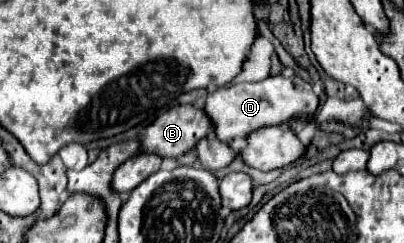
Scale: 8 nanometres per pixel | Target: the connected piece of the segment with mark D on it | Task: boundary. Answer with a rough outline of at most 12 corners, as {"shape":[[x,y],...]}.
{"shape":[[311,83],[219,87],[203,111],[238,155],[253,129],[315,113]]}

